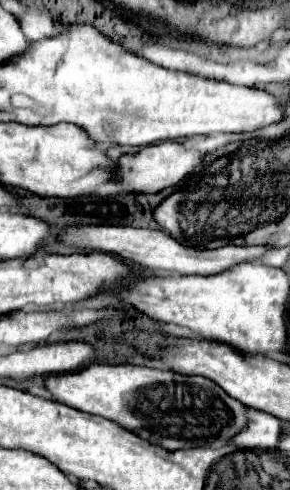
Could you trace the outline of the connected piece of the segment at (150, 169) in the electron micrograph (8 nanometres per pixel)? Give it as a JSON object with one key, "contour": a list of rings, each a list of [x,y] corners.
{"contour":[[[164,141],[158,145],[148,145],[144,147],[138,155],[122,155],[118,159],[118,173],[120,173],[120,183],[134,193],[158,193],[166,187],[178,185],[186,175],[196,173],[202,167],[204,161],[204,151],[198,149],[188,149],[178,141]]]}

